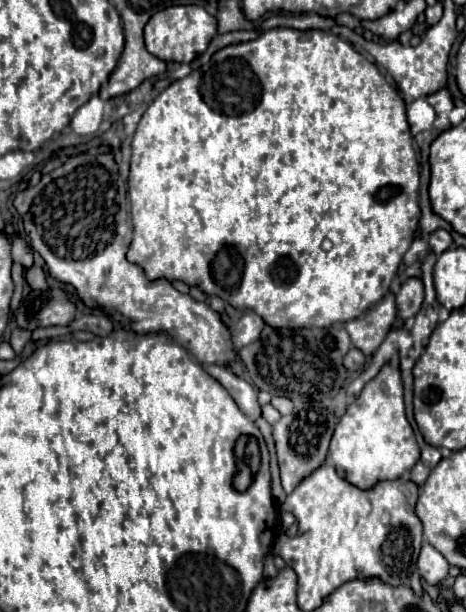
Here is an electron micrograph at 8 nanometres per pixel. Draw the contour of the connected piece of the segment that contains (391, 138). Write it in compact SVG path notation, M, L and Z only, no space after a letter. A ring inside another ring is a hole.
M276 27L264 31L258 39L246 41L246 43L238 43L238 45L228 45L224 49L220 49L218 53L212 55L210 61L210 71L206 73L206 77L200 79L198 83L198 93L200 99L198 103L182 103L182 79L170 83L154 101L152 105L148 105L148 109L144 111L142 119L138 121L134 139L132 139L132 159L130 159L129 175L128 175L128 195L130 203L132 203L132 227L134 227L134 237L128 249L128 261L142 265L146 269L146 275L150 279L168 279L168 281L184 281L186 285L196 285L200 287L206 295L218 295L220 299L228 301L232 307L238 309L252 309L256 311L268 325L274 325L276 329L288 327L288 329L300 329L300 327L326 327L326 325L334 325L334 323L344 323L350 321L354 317L360 317L370 305L374 305L376 301L380 301L386 293L388 287L398 271L398 265L404 257L404 253L410 249L412 241L414 241L414 233L418 229L418 221L420 221L420 207L416 203L416 191L420 185L420 171L418 171L418 159L416 159L416 151L414 151L414 137L408 127L406 121L406 103L400 97L400 93L386 81L386 77L378 71L378 67L368 61L364 55L360 55L348 41L340 39L338 35L330 31L318 31L318 29L300 30L288 27Z

